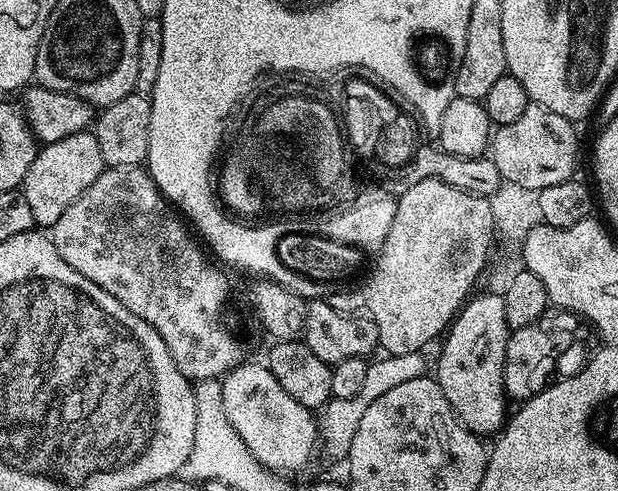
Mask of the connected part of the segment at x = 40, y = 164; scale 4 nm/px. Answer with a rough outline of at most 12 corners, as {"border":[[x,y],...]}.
{"border":[[92,132],[38,149],[19,187],[52,228],[107,167]]}

